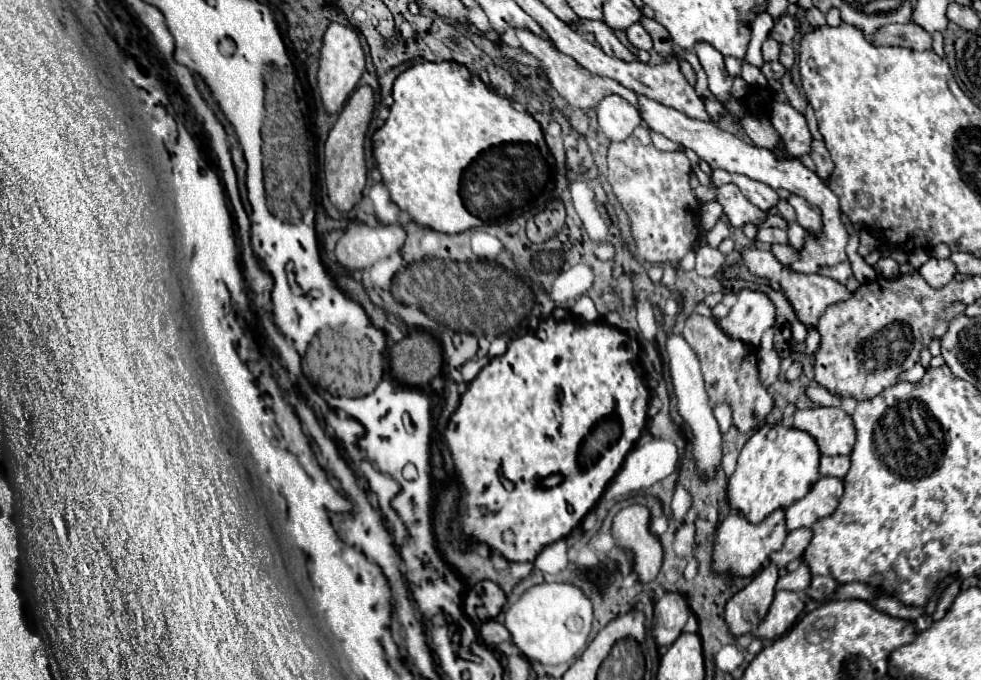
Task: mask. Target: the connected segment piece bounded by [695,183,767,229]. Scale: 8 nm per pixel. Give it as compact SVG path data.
M701 185L695 189L695 197L701 203L707 201L719 201L723 205L723 211L729 219L729 223L737 229L743 229L747 223L753 223L755 227L759 227L765 219L767 219L767 211L759 209L757 205L753 205L739 187L735 185L721 185L721 187L711 187L711 185Z

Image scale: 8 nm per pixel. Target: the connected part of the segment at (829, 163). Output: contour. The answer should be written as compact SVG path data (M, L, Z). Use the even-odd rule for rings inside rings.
M815 141L815 143L813 143L811 159L813 159L815 165L817 165L817 175L819 175L821 179L829 179L831 173L833 173L833 169L835 169L835 163L833 163L833 159L831 159L831 155L829 155L825 143L821 143L821 141Z

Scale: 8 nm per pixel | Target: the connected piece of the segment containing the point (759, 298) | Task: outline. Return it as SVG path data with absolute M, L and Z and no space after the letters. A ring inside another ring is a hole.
M739 291L737 303L725 319L715 319L721 331L745 345L759 347L761 335L775 325L775 307L761 291Z

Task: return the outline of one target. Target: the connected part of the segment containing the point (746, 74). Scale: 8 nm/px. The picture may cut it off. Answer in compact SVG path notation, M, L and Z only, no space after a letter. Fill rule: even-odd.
M745 63L745 65L743 65L743 71L741 71L741 77L743 77L751 87L767 87L765 75L763 75L761 69L755 67L755 65Z

